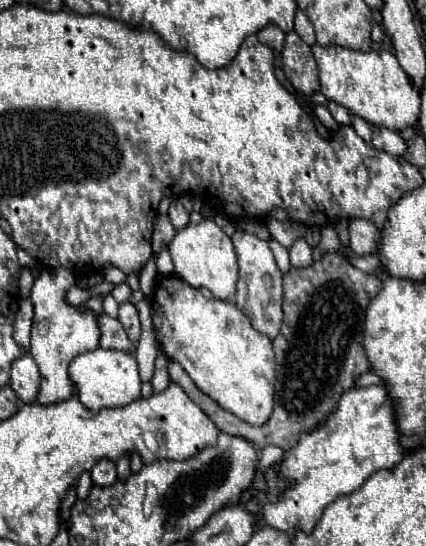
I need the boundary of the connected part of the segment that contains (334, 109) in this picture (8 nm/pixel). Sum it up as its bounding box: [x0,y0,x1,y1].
[327,103,351,125]

